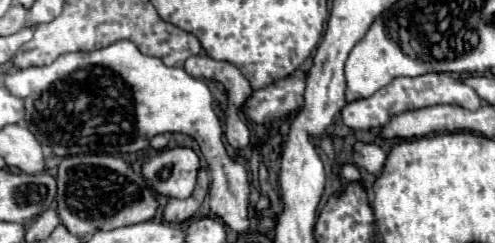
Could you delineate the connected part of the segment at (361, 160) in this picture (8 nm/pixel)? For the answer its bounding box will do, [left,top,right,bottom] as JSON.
[353,142,387,176]

